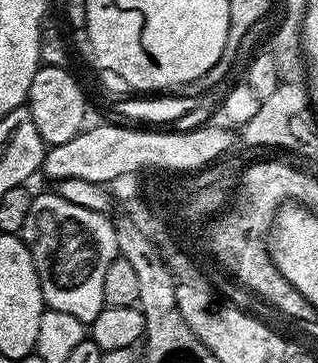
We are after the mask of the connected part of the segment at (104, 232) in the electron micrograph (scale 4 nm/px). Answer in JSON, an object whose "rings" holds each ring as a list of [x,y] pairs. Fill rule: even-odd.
{"rings":[[[47,190],[44,196],[32,195],[21,233],[31,249],[44,305],[81,318],[85,326],[90,326],[105,306],[101,294],[105,270],[119,255],[115,225],[107,219],[104,213],[73,206],[73,202],[65,202],[65,198]]]}

